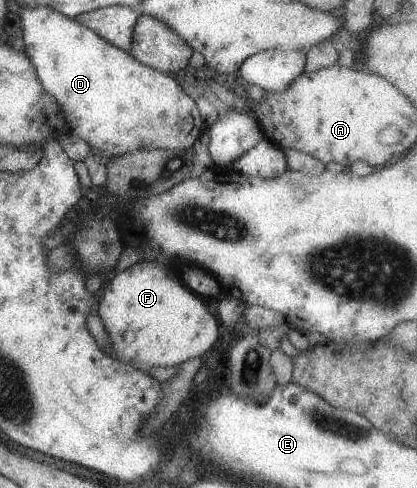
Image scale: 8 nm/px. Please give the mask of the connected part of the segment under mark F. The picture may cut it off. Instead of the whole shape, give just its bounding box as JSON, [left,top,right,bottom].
[98,261,219,369]

